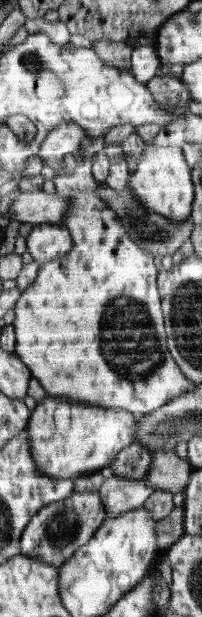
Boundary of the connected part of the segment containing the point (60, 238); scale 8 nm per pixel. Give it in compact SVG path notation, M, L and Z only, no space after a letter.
M35 224L26 237L26 249L34 261L47 264L65 257L73 247L72 235L65 227L57 224Z

